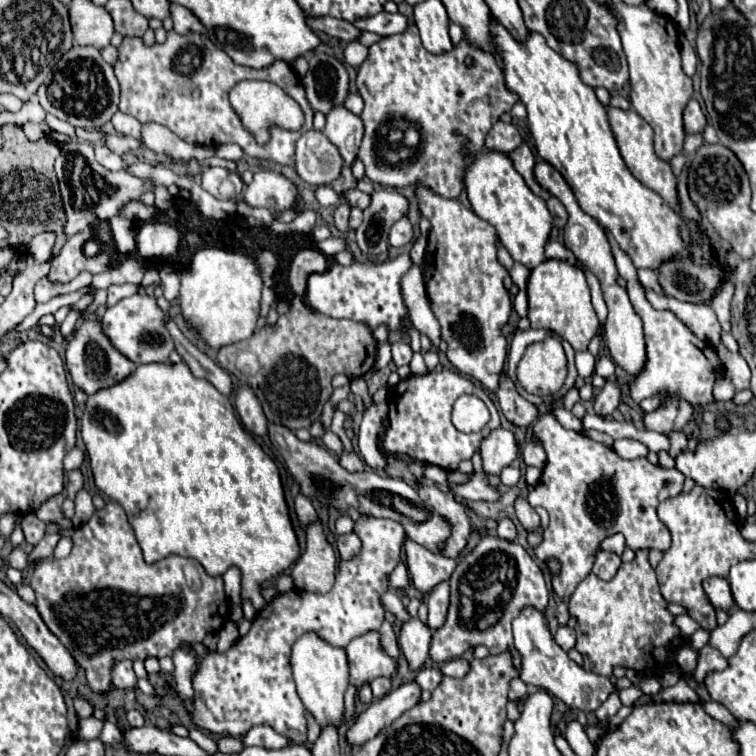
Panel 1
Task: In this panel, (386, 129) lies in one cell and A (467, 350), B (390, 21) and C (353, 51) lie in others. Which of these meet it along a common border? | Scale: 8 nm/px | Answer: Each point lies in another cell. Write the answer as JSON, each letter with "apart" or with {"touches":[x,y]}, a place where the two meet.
{"A":{"touches":[435,191]},"B":{"touches":[396,33]},"C":{"touches":[365,58]}}

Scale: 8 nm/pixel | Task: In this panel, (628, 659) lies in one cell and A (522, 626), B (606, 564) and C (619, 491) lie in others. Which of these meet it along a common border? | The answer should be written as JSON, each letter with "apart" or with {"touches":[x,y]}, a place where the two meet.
{"A":{"touches":[596,671]},"B":{"touches":[604,579]},"C":{"touches":[577,586]}}

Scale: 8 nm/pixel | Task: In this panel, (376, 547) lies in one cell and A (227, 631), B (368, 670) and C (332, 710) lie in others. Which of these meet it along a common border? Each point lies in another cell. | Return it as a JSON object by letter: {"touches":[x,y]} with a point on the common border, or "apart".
{"A":{"touches":[227,649]},"B":{"touches":[361,635]},"C":{"touches":[290,661]}}

